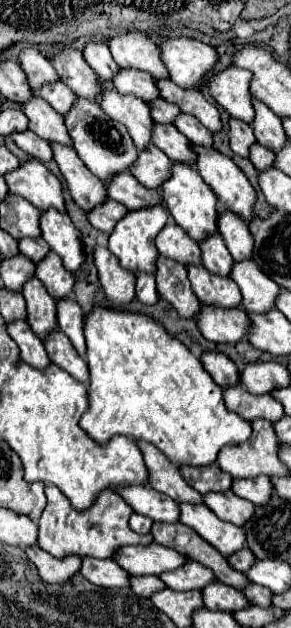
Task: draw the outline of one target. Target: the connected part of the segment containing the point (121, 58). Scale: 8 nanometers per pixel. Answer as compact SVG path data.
M128 32L124 36L116 36L108 42L112 58L120 68L140 68L148 72L154 80L166 80L168 68L164 68L158 46L144 34Z

